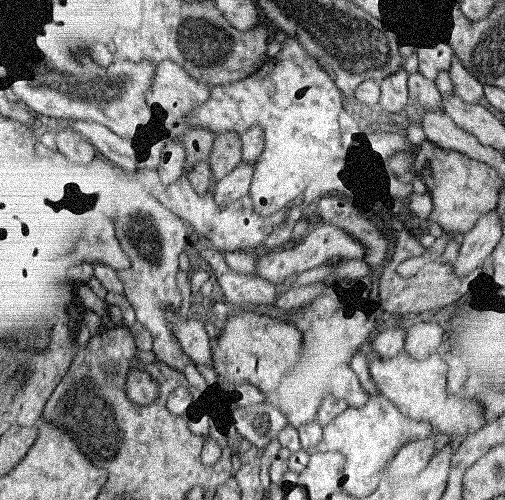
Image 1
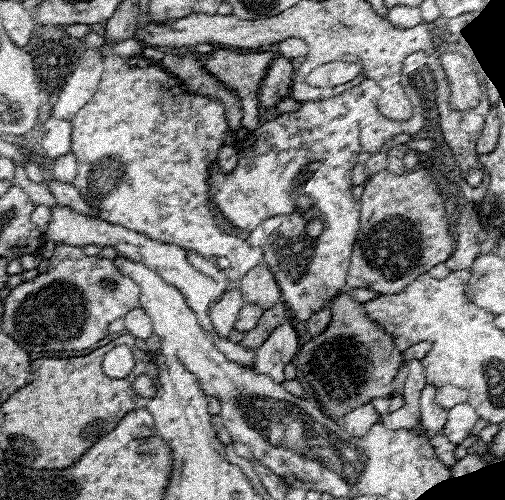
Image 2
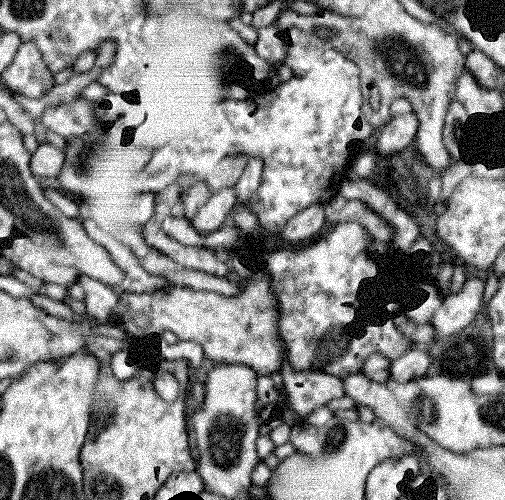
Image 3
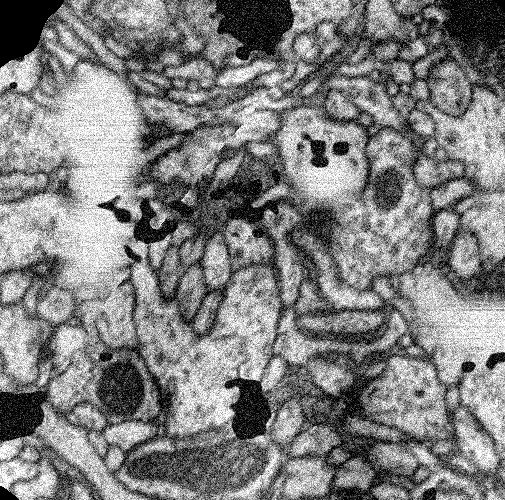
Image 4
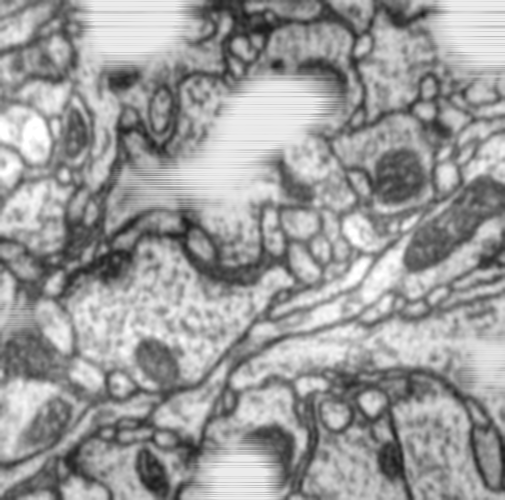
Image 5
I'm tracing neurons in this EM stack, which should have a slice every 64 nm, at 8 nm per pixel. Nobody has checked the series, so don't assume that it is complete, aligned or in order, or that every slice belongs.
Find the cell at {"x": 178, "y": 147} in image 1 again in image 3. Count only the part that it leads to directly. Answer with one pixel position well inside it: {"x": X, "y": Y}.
{"x": 139, "y": 212}

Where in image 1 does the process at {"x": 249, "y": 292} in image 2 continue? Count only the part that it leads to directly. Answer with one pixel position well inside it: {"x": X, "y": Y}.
{"x": 226, "y": 155}

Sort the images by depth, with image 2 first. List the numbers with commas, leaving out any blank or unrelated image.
2, 5, 3, 4, 1

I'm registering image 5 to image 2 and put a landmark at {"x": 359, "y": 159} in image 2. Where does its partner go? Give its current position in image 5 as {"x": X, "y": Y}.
{"x": 228, "y": 86}

